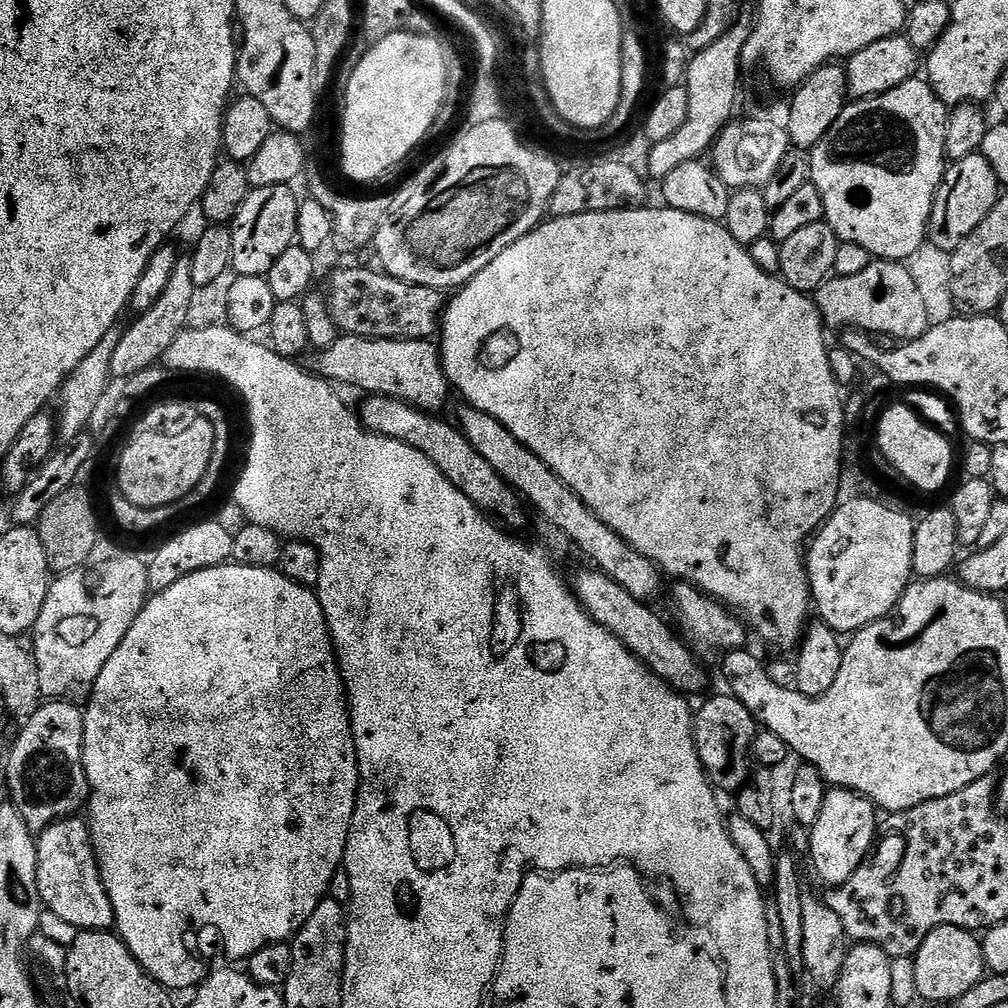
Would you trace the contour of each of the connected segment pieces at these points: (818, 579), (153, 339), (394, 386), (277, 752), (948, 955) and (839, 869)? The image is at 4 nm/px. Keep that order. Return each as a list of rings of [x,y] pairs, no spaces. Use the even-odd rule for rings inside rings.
[[[868,499],[850,500],[846,505],[839,505],[833,511],[832,515],[824,521],[822,527],[815,533],[814,539],[811,541],[810,547],[806,552],[806,563],[808,565],[808,586],[812,590],[812,603],[819,619],[825,620],[837,634],[855,634],[861,632],[866,626],[870,626],[874,622],[878,622],[882,618],[886,618],[896,608],[896,604],[902,597],[913,579],[914,573],[912,571],[912,551],[914,550],[914,534],[916,533],[914,527],[913,517],[909,517],[907,511],[899,513],[895,510],[886,510],[885,507],[880,506],[878,502]]]
[[[182,258],[172,268],[160,297],[125,330],[117,344],[111,345],[110,372],[117,381],[123,382],[129,376],[139,376],[147,373],[147,368],[159,365],[163,361],[170,342],[178,338],[186,324],[186,313],[189,311],[190,298],[194,295],[194,282],[190,278],[190,259]]]
[[[337,335],[333,344],[319,349],[316,355],[315,371],[323,379],[333,385],[349,384],[352,388],[361,388],[364,394],[389,396],[404,400],[413,407],[429,414],[440,414],[448,404],[450,385],[448,376],[444,373],[444,363],[440,361],[440,349],[431,339],[427,340],[375,340],[361,336]]]
[[[235,562],[219,564],[216,568],[198,570],[170,586],[170,590],[162,590],[155,593],[148,603],[134,618],[134,626],[122,638],[122,646],[114,650],[114,655],[106,666],[102,666],[102,674],[98,674],[98,682],[94,682],[92,696],[86,702],[84,713],[84,769],[88,779],[88,791],[90,799],[86,805],[86,823],[92,834],[92,849],[96,851],[96,861],[100,864],[100,877],[104,880],[106,894],[114,906],[116,915],[115,931],[130,950],[130,954],[144,967],[148,975],[153,976],[158,983],[169,990],[175,988],[195,989],[203,981],[206,975],[204,964],[200,961],[200,944],[192,933],[192,928],[201,924],[204,928],[213,928],[220,935],[224,943],[224,952],[232,960],[247,961],[262,946],[267,944],[283,944],[291,941],[292,937],[300,931],[301,926],[314,914],[320,900],[325,899],[328,887],[336,876],[336,871],[341,871],[344,863],[344,851],[350,834],[350,826],[356,809],[356,795],[360,789],[360,763],[356,757],[356,743],[352,733],[352,718],[348,710],[348,698],[344,690],[344,679],[340,676],[340,665],[336,663],[336,649],[332,646],[332,636],[328,633],[326,614],[320,605],[319,595],[313,589],[302,586],[290,578],[286,578],[283,572],[276,568],[255,568],[254,566],[242,566]]]
[[[938,926],[938,930],[926,934],[926,942],[922,942],[914,957],[914,979],[918,982],[919,999],[944,1004],[947,1000],[948,1003],[955,1002],[962,998],[962,994],[974,990],[986,975],[980,941],[977,933],[958,926]]]
[[[829,787],[826,802],[822,802],[822,814],[810,829],[812,836],[812,868],[828,883],[839,886],[846,883],[858,870],[863,860],[869,859],[868,851],[876,840],[876,815],[878,809],[871,800],[849,788]]]

